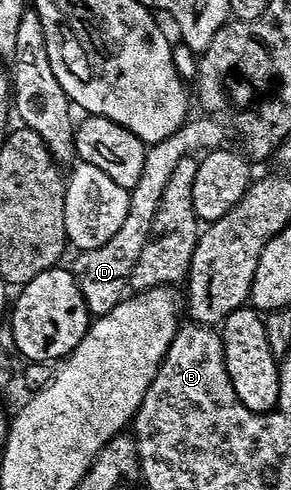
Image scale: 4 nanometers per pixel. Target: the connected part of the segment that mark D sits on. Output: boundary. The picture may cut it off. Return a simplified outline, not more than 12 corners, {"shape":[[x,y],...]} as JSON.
{"shape":[[190,117],[146,149],[123,228],[71,263],[90,315],[126,298],[163,190],[184,158],[224,143],[224,121]]}

